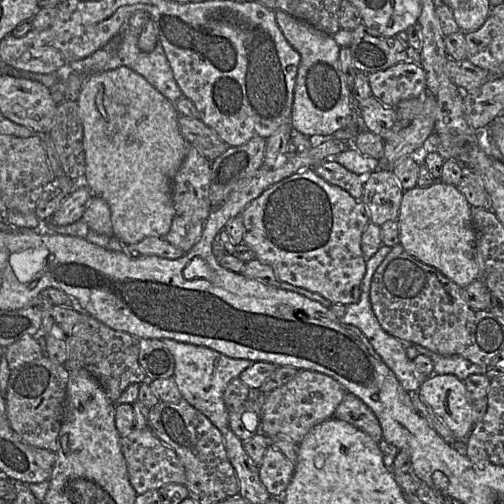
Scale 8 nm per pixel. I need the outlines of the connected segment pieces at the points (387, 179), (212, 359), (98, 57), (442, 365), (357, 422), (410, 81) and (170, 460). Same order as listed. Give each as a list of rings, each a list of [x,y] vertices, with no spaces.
[[[379,168],[364,177],[362,202],[369,213],[369,222],[378,226],[387,221],[397,220],[404,190],[391,168]]]
[[[160,339],[174,359],[173,379],[182,398],[203,413],[219,430],[229,427],[229,411],[223,394],[230,380],[238,377],[253,363],[248,359],[228,357],[209,347],[178,342],[173,339]]]
[[[128,25],[115,38],[101,49],[95,51],[86,58],[75,60],[67,64],[70,72],[91,75],[126,66],[142,75],[152,86],[154,86],[164,97],[171,102],[176,102],[184,96],[178,86],[170,62],[166,56],[161,41],[158,39],[156,47],[151,52],[144,52],[140,49],[138,41],[139,34],[132,31]]]
[[[407,344],[414,345],[415,349],[422,355],[428,356],[433,362],[433,374],[453,374],[460,380],[465,380],[471,374],[485,374],[488,367],[482,367],[476,365],[466,358],[460,355],[451,355],[451,356],[443,356],[438,353],[432,352],[427,348],[419,345],[419,344]]]
[[[346,392],[333,417],[352,424],[377,443],[383,439],[382,428],[374,412],[366,403],[350,392]]]
[[[399,62],[386,70],[367,74],[372,95],[386,107],[423,97],[427,92],[426,74],[419,63]]]
[[[148,428],[135,429],[121,437],[122,454],[125,458],[129,482],[137,495],[158,490],[169,483],[185,485],[184,466],[175,451],[162,443]]]

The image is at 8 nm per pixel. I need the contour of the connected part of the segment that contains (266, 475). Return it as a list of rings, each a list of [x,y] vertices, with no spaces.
[[[269,444],[258,468],[260,480],[272,497],[278,498],[284,493],[294,466],[278,448]]]

